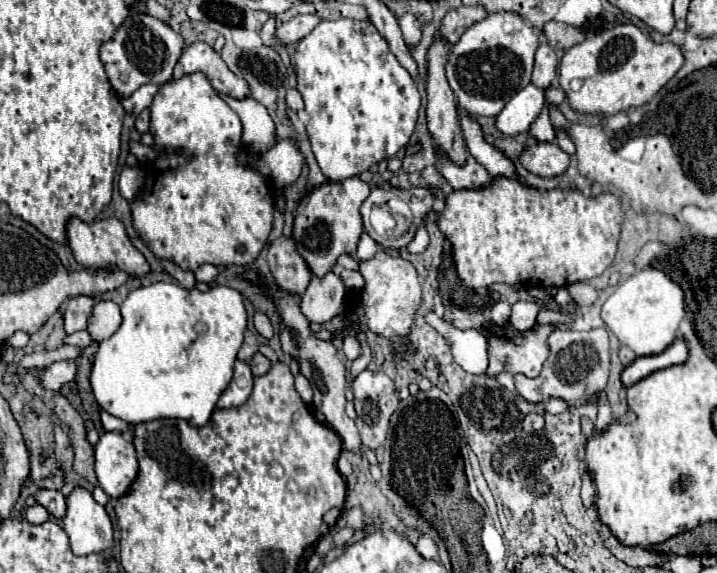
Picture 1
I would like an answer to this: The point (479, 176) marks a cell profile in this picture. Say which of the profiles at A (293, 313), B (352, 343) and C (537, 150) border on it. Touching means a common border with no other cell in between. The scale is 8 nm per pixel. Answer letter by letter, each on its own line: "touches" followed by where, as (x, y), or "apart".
A: apart
B: apart
C: apart

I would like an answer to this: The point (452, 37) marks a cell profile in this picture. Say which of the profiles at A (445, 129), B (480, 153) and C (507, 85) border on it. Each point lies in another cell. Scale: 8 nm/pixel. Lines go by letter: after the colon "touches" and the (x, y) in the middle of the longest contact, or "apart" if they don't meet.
A: touches (444, 39)
B: apart
C: touches (468, 28)

